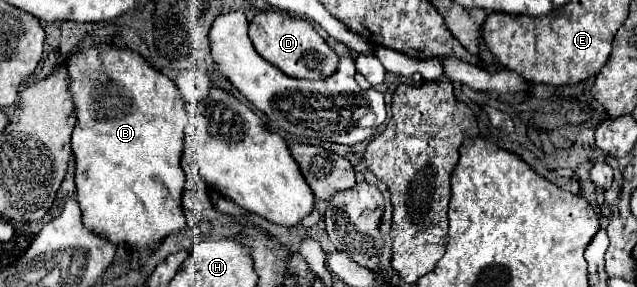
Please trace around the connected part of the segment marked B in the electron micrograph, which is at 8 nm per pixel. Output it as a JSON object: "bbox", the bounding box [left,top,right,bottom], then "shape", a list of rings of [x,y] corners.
{"bbox":[69,45,189,249],"shape":[[[97,45],[89,51],[81,51],[77,57],[71,57],[69,61],[69,89],[73,95],[73,103],[75,103],[75,115],[77,115],[77,125],[73,129],[73,155],[75,155],[75,197],[77,203],[81,207],[81,217],[83,217],[83,225],[91,231],[97,233],[99,237],[109,237],[109,241],[113,241],[115,247],[131,247],[131,249],[147,249],[153,245],[163,243],[169,235],[175,235],[179,231],[183,231],[187,227],[187,219],[185,219],[185,211],[183,211],[183,187],[185,187],[185,175],[183,169],[179,165],[181,161],[181,151],[183,151],[183,137],[185,137],[185,125],[189,121],[189,111],[185,109],[183,97],[179,93],[179,89],[175,87],[175,83],[155,71],[141,55],[129,51],[129,49],[117,49],[117,47],[107,47],[107,45]]]}

